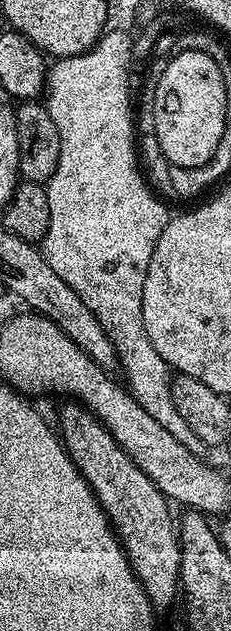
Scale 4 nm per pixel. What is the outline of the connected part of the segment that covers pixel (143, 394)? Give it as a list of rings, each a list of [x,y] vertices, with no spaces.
[[[96,43],[76,57],[58,58],[48,68],[45,86],[45,104],[53,123],[57,123],[57,135],[61,135],[61,159],[57,159],[57,171],[46,182],[49,195],[49,231],[41,242],[44,259],[73,287],[105,327],[117,354],[117,365],[127,376],[126,388],[132,395],[177,439],[177,443],[191,445],[193,436],[188,423],[181,417],[171,394],[173,370],[157,355],[157,347],[149,343],[149,335],[143,322],[143,284],[157,239],[168,223],[169,212],[162,200],[144,180],[137,168],[137,132],[133,124],[133,107],[127,104],[130,97],[125,87],[125,63],[107,61],[107,43]]]

